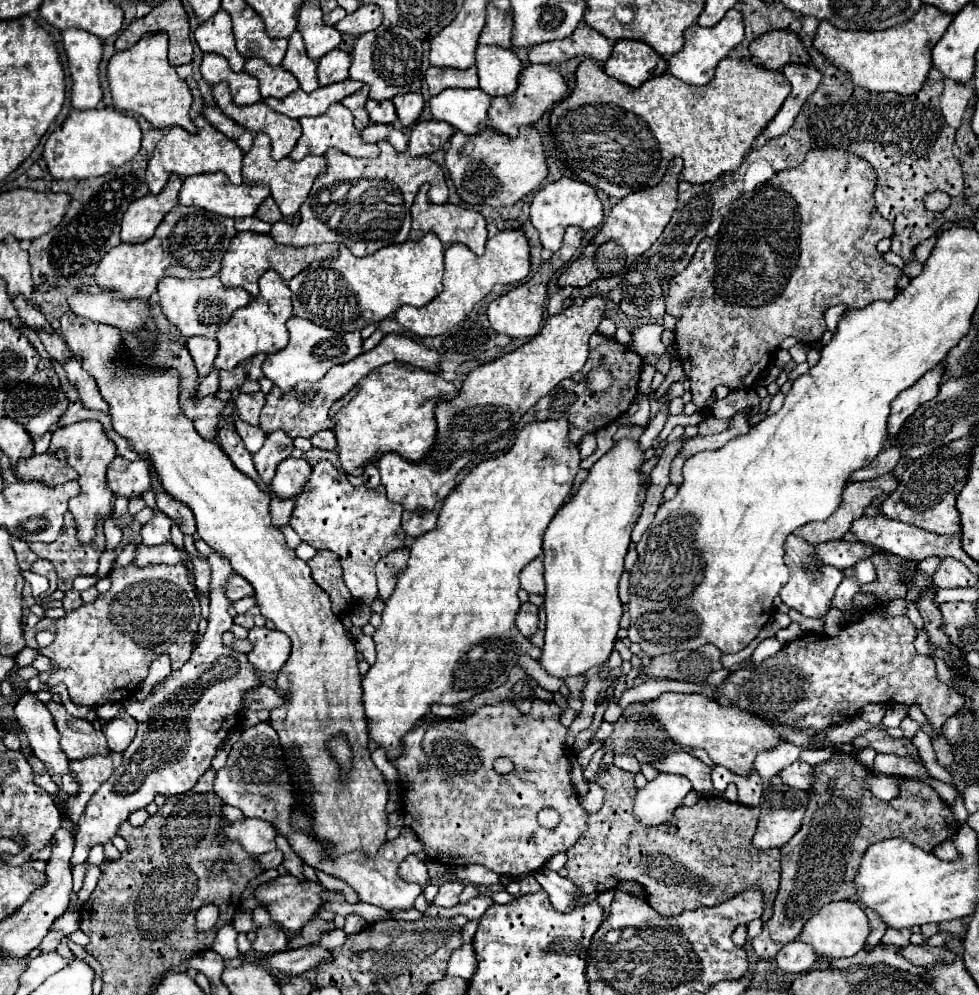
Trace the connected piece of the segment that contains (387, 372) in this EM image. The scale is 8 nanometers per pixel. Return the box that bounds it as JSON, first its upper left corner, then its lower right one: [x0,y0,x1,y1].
[334,362,458,476]

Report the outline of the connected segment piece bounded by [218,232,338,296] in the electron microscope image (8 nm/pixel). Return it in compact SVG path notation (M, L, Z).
M238 232L232 240L228 252L222 260L220 280L226 286L240 286L252 296L258 294L258 280L266 270L276 270L286 282L292 280L296 274L300 274L304 268L308 268L314 260L336 260L338 256L338 244L316 244L316 246L284 246L276 244L270 234L256 234L256 232Z

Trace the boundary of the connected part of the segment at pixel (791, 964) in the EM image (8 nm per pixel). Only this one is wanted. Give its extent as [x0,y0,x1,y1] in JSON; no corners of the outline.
[776,940,818,974]

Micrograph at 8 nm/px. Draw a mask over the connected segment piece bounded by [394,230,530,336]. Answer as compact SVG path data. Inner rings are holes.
M504 230L486 242L484 256L476 256L464 244L452 244L446 248L446 270L444 270L444 292L422 308L404 306L394 318L404 330L416 336L438 336L462 322L472 308L492 292L496 284L516 284L530 272L530 246L522 230Z

